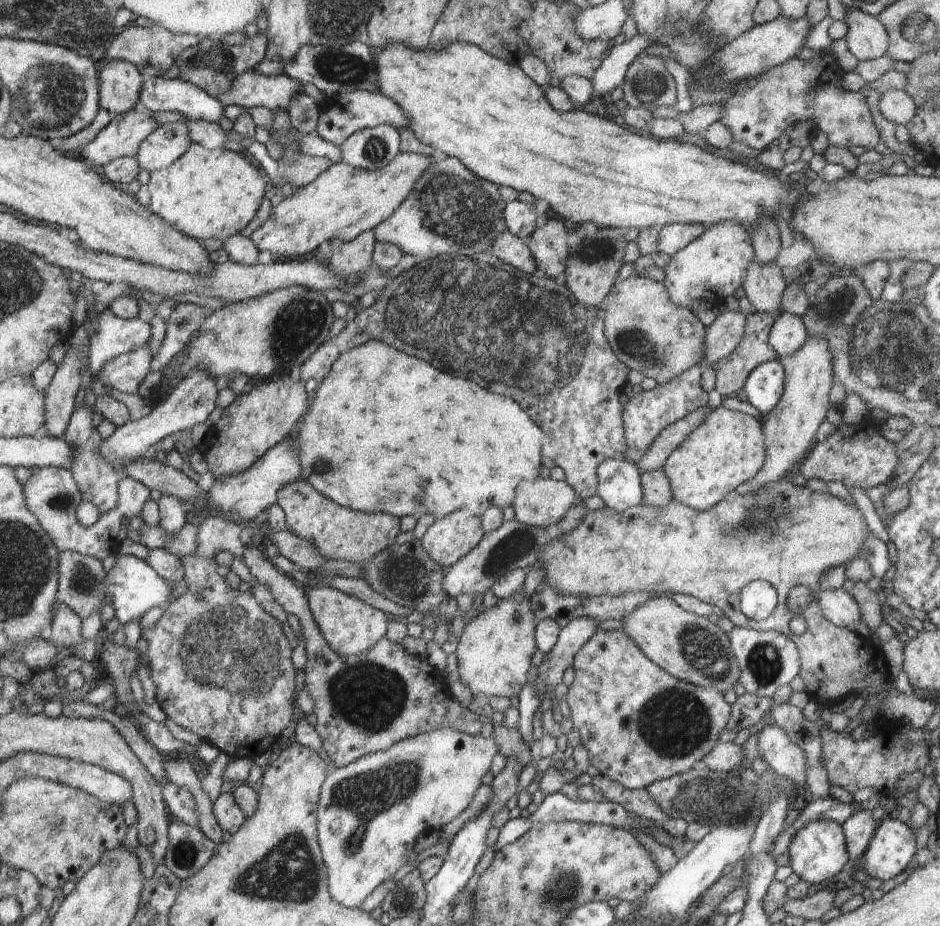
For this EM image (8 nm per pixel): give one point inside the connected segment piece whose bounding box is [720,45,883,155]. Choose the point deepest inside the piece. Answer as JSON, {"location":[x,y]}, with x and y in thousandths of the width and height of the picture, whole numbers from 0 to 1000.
{"location":[812,116]}

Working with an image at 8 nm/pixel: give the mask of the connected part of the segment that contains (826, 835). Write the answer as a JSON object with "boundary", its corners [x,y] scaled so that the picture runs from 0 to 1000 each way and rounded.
{"boundary":[[[881,884],[862,887],[849,896],[839,911],[840,937],[861,956],[873,955],[876,950],[888,950],[888,946],[903,929],[899,914],[898,897],[894,889]]]}

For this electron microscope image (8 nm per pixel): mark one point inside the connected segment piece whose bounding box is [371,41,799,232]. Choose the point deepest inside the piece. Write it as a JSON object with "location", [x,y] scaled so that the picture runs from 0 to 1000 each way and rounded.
{"location":[518,122]}

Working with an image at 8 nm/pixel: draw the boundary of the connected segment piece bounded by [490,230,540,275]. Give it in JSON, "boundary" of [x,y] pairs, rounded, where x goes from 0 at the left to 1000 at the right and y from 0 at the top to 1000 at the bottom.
{"boundary":[[[540,248],[526,258],[521,273],[549,292],[565,297],[574,295],[561,263]]]}

